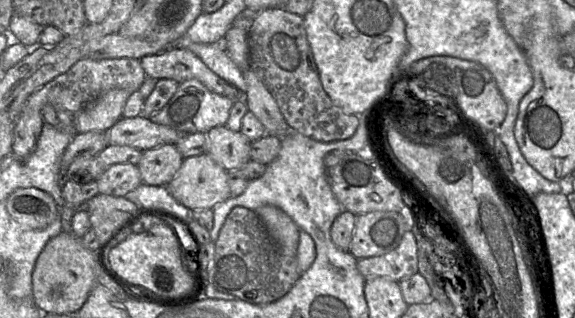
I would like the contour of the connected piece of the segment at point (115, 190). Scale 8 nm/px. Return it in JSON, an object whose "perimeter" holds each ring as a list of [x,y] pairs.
{"perimeter":[[[120,163],[107,167],[97,184],[101,194],[124,197],[141,185],[142,179],[136,164]]]}

